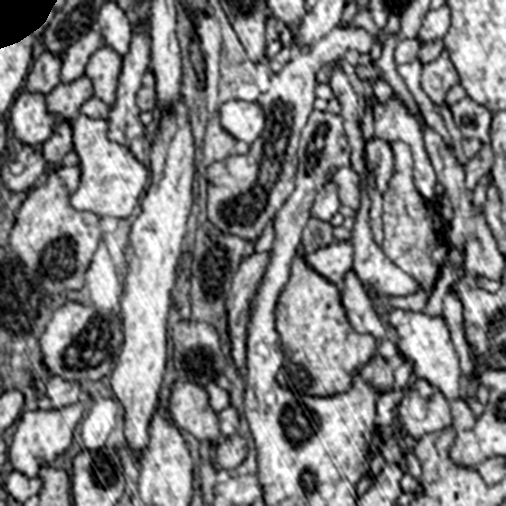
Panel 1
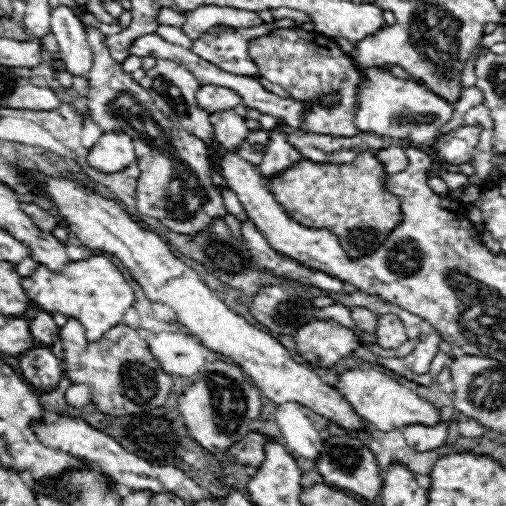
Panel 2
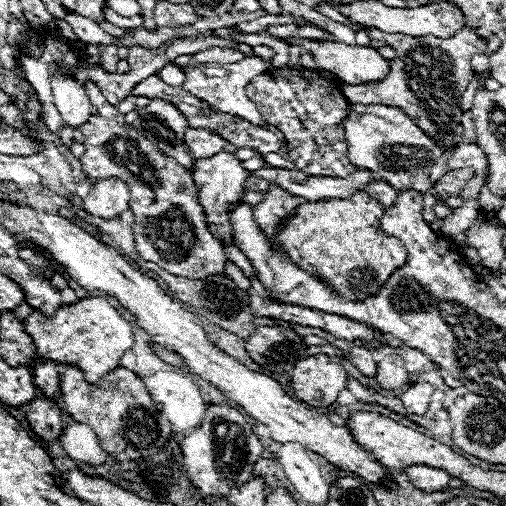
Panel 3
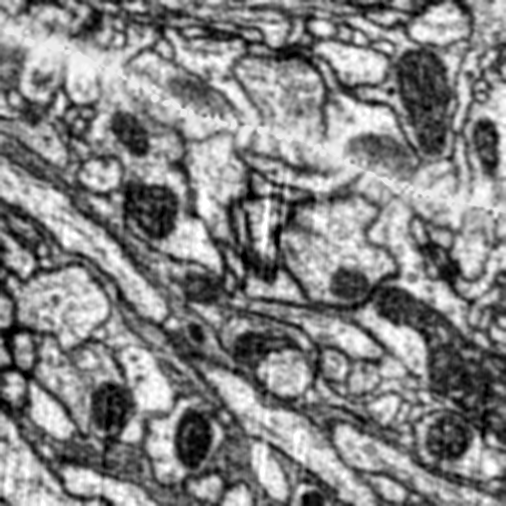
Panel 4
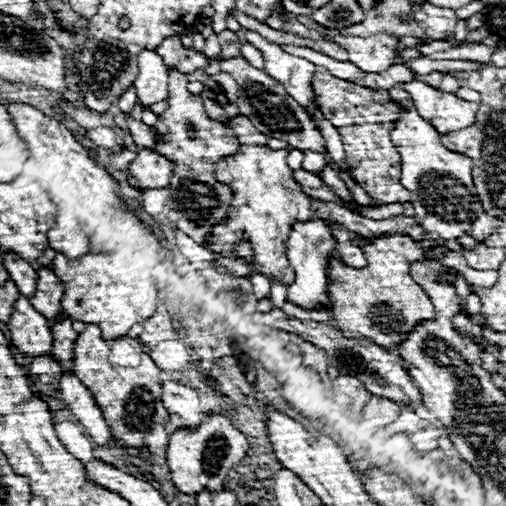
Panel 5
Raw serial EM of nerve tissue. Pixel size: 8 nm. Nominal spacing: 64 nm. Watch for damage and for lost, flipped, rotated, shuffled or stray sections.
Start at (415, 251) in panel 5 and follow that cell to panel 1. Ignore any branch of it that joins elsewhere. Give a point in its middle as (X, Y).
(323, 353)

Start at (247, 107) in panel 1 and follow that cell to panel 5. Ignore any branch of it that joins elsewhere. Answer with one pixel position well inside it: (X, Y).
(152, 170)

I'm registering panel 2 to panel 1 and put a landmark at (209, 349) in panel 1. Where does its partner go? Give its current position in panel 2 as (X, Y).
(290, 296)

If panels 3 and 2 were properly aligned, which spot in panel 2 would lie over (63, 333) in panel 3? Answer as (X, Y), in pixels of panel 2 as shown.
(65, 290)

